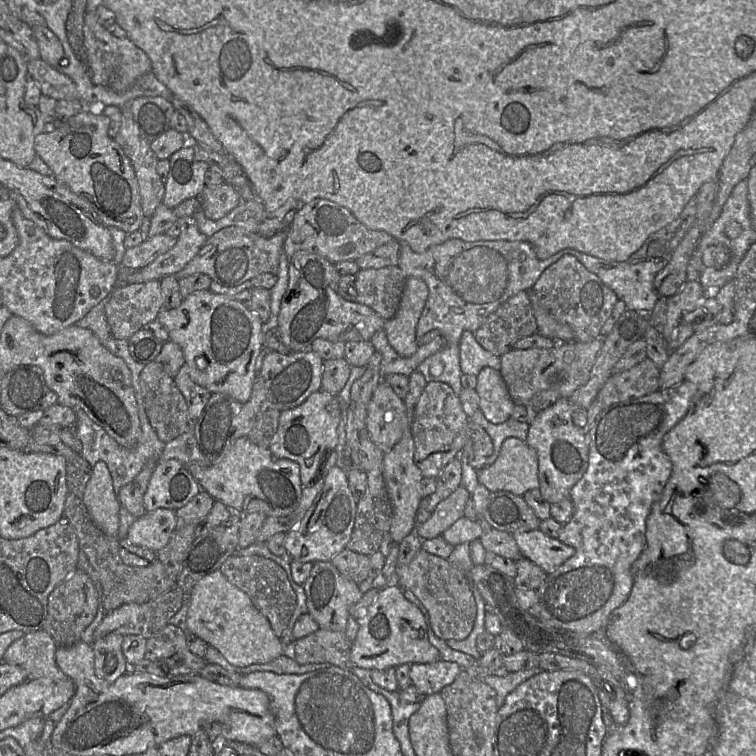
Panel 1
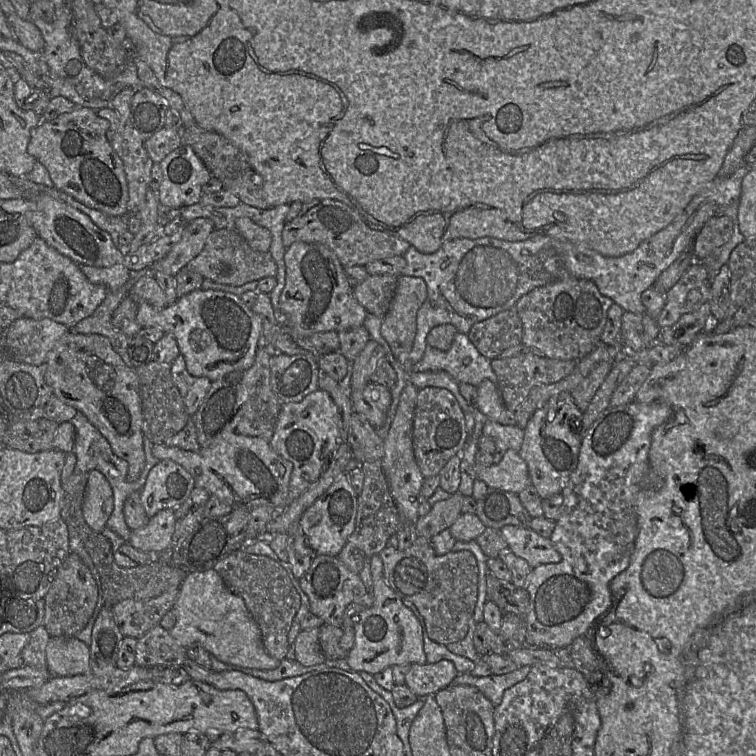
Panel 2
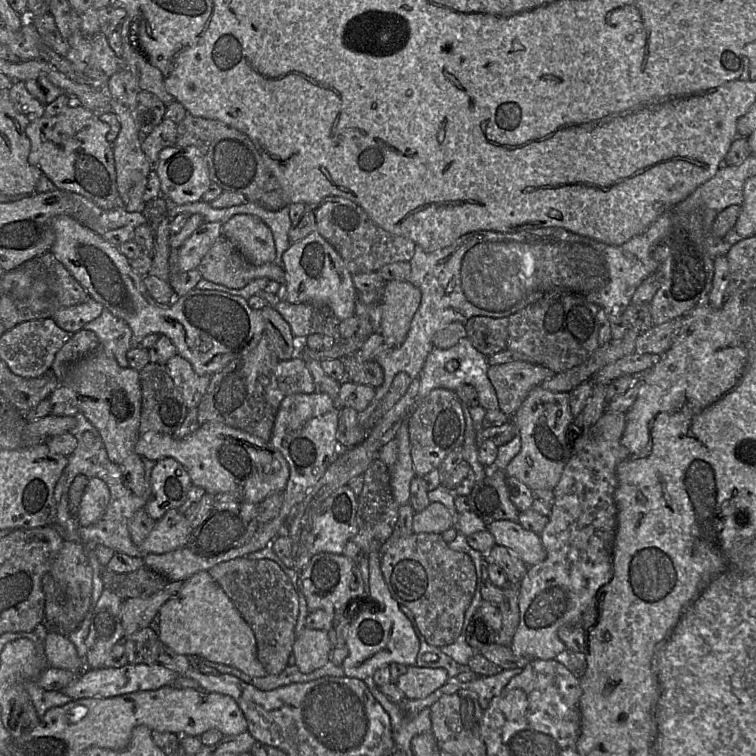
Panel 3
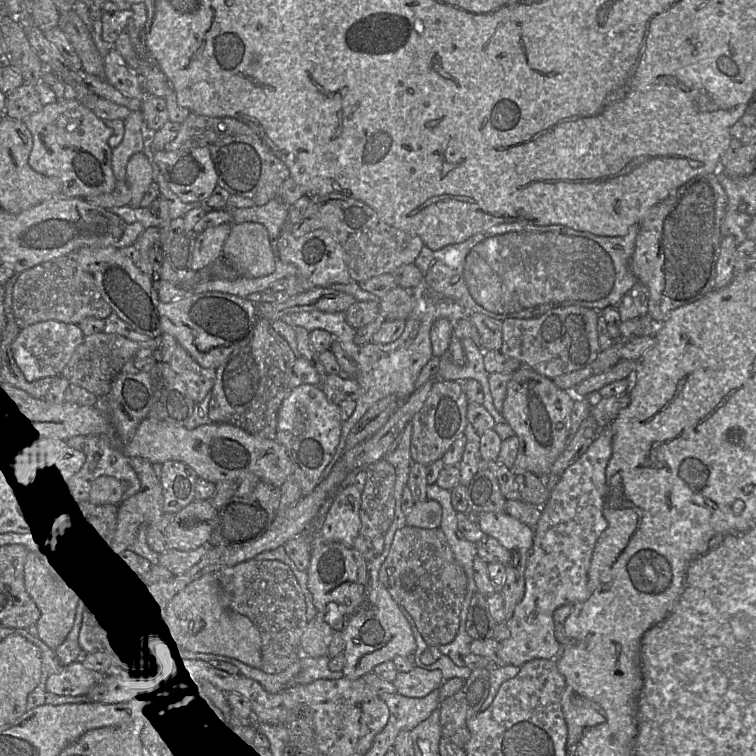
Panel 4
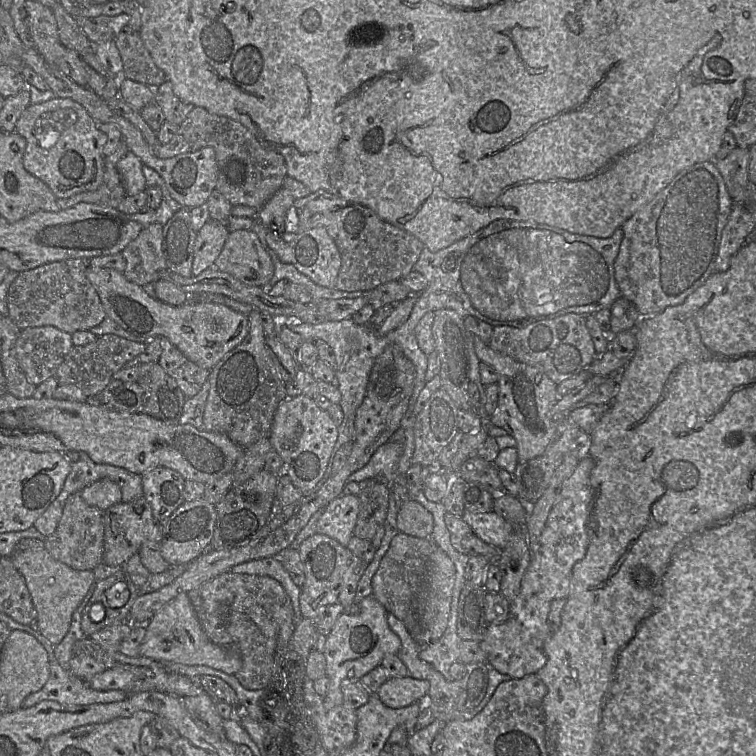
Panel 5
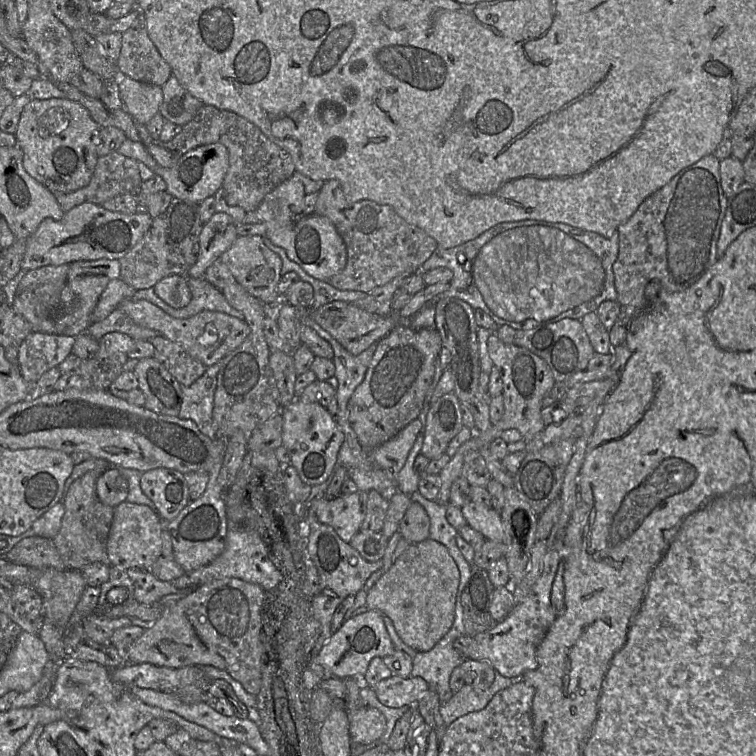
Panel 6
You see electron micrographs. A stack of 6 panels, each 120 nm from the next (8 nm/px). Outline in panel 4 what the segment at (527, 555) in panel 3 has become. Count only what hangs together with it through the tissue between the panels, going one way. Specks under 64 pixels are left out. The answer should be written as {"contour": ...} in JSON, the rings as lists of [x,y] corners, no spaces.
{"contour":[[[505,512],[478,514],[476,524],[489,537],[495,538],[510,552],[531,551],[534,542],[534,528],[531,528]]]}

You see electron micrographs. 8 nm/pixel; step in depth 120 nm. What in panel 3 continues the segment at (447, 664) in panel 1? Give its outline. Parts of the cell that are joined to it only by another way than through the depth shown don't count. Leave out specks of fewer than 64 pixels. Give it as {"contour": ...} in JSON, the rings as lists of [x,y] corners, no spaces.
{"contour":[[[408,666],[407,672],[395,684],[407,699],[419,700],[445,685],[448,679],[444,668]]]}

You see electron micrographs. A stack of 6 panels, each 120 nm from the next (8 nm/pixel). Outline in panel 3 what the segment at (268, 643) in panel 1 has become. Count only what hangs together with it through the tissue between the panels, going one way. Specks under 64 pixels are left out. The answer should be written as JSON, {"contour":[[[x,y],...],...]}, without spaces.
{"contour":[[[208,571],[198,572],[183,581],[180,591],[161,607],[158,618],[160,641],[176,653],[229,665],[251,677],[268,675],[257,657],[252,628]]]}

